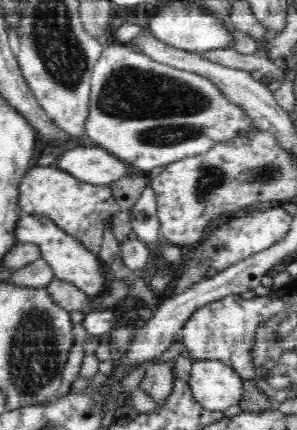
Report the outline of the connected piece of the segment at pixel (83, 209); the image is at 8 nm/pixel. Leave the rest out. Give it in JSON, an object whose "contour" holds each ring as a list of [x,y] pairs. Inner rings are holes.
{"contour":[[[56,165],[32,166],[21,179],[19,195],[22,213],[50,216],[68,235],[74,235],[95,255],[99,255],[102,245],[104,221],[119,211],[110,185],[98,186],[85,183],[76,179],[70,172],[56,168]]]}

